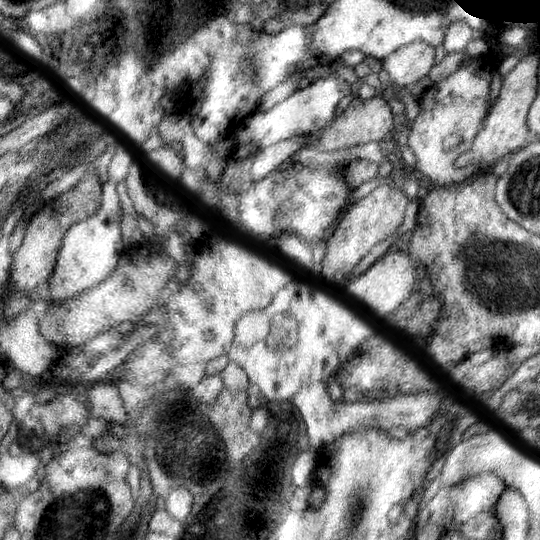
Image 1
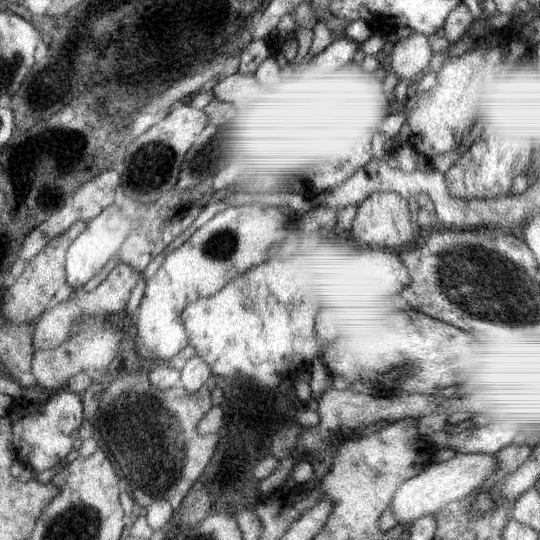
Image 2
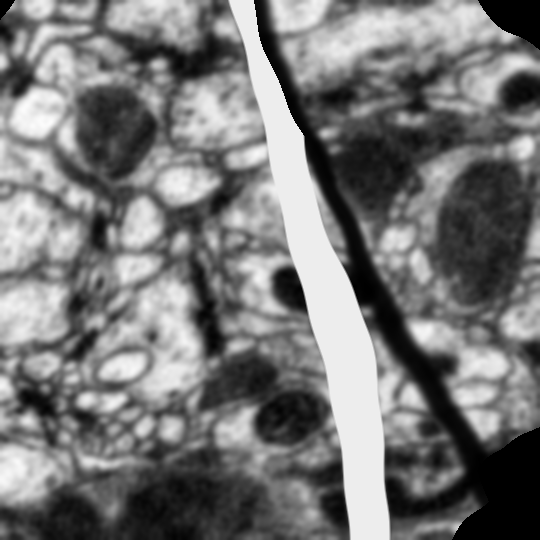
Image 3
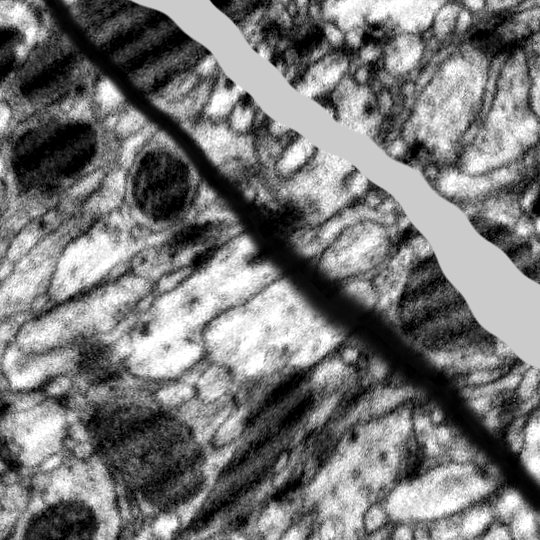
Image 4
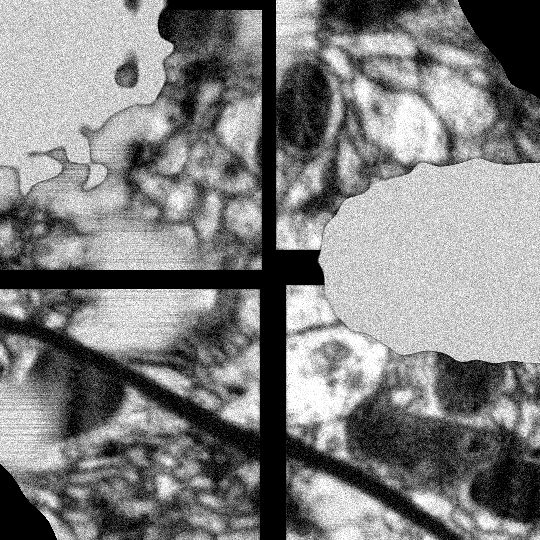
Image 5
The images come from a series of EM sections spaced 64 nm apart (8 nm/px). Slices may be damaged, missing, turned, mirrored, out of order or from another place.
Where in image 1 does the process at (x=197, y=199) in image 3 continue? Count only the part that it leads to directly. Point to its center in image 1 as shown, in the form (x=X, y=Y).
(x=375, y=296)

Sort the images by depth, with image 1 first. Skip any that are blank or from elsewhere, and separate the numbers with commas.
1, 5, 4, 2, 3

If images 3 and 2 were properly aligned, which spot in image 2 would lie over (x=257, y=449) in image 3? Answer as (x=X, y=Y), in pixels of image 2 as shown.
(x=153, y=128)

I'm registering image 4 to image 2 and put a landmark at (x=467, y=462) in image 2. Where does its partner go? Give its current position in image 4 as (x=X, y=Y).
(x=439, y=477)

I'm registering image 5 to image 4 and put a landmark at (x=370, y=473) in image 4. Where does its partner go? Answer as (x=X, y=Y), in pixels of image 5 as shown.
(x=336, y=498)

